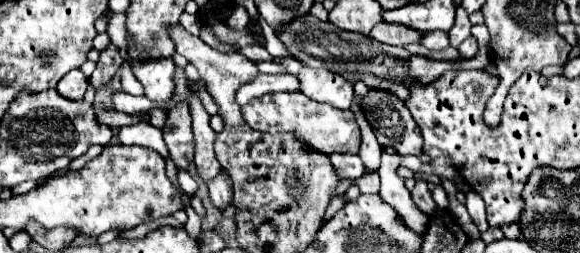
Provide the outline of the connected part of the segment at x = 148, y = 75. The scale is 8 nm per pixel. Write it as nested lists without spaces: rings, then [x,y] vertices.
[[[171,58],[165,60],[127,60],[135,78],[143,84],[145,96],[157,102],[167,102],[173,96],[173,70]]]

